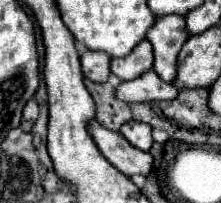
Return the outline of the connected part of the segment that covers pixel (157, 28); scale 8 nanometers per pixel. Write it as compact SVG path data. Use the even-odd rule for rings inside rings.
M160 17L160 21L148 29L146 39L154 51L152 69L162 81L172 83L176 77L176 57L188 39L184 33L184 17Z

